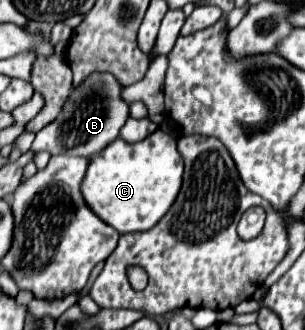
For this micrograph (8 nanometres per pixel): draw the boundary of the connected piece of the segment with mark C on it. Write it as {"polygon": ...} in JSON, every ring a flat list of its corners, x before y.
{"polygon":[[157,128,141,142,127,144,123,138,115,138,99,154,89,158,85,178,81,182,81,194,85,204,119,234,143,232,153,228,175,202,183,176,183,158,177,152,177,140]]}

